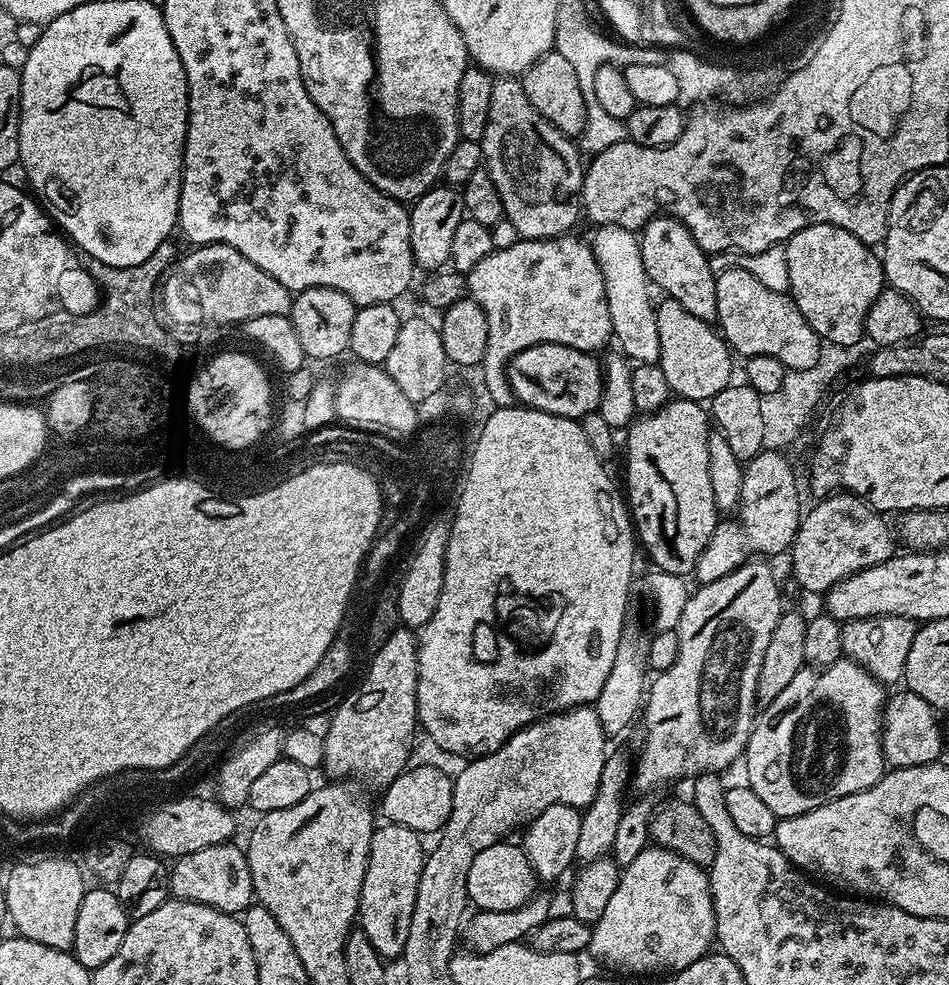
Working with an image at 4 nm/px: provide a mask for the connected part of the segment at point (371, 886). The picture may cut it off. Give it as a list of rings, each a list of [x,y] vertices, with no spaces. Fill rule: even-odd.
[[[381,823],[372,833],[370,858],[366,866],[366,878],[362,878],[358,928],[374,942],[374,950],[385,961],[403,957],[406,937],[410,935],[410,922],[414,918],[414,898],[418,898],[418,878],[422,878],[422,866],[426,847],[421,833],[406,826]]]

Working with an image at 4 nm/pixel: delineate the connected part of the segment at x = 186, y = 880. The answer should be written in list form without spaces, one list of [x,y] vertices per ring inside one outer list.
[[[229,842],[179,857],[170,868],[170,892],[177,900],[198,902],[233,914],[243,913],[254,900],[247,851],[236,842]]]

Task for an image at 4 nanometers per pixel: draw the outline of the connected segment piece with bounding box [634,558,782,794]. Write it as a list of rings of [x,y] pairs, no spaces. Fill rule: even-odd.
[[[753,558],[726,574],[726,578],[699,585],[689,595],[678,629],[678,658],[674,658],[670,670],[659,673],[653,684],[651,681],[642,705],[644,745],[640,748],[640,757],[634,760],[634,784],[644,791],[641,793],[648,794],[663,780],[687,781],[701,774],[723,773],[723,768],[730,767],[735,760],[737,763],[748,749],[748,739],[758,715],[758,674],[766,658],[770,634],[774,634],[782,611],[780,588],[768,564],[771,563]]]

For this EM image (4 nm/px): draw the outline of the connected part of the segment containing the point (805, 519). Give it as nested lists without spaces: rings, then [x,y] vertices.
[[[843,490],[837,491],[835,494],[829,494],[823,498],[816,500],[814,510],[810,510],[809,513],[801,515],[800,525],[796,531],[796,536],[792,540],[792,547],[790,549],[790,557],[792,556],[792,576],[805,588],[808,592],[820,592],[820,594],[827,594],[829,590],[836,585],[840,580],[850,578],[854,574],[858,574],[862,570],[866,570],[870,566],[878,566],[878,562],[886,562],[894,555],[894,548],[892,548],[892,536],[894,540],[894,534],[888,530],[887,526],[884,525],[885,517],[881,513],[877,512],[876,509],[870,507],[865,500],[860,499],[858,496],[853,496],[852,493]]]

